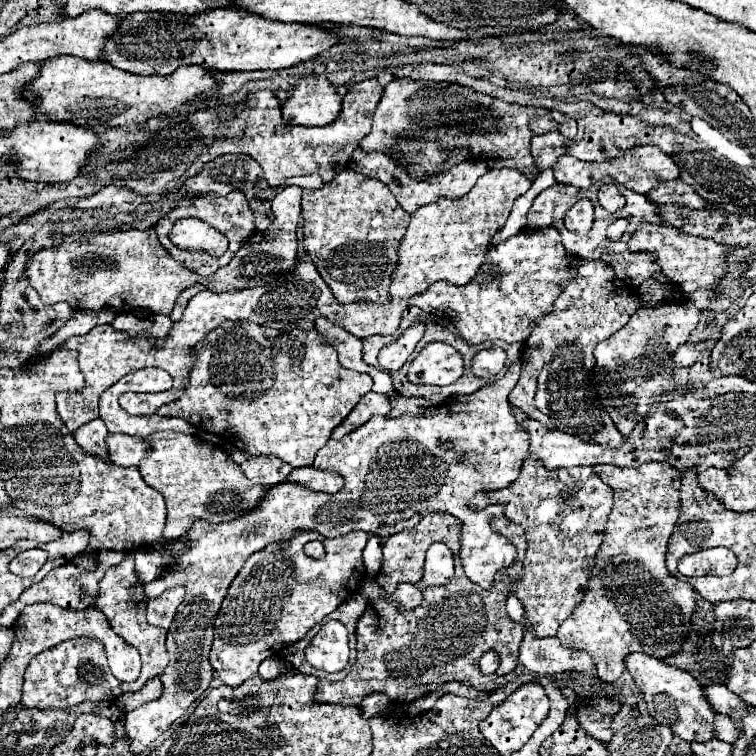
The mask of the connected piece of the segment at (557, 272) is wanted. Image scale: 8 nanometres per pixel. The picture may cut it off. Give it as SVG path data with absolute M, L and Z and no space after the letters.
M555 228L527 230L499 242L483 258L477 276L469 284L455 286L439 280L425 292L411 296L409 302L427 314L447 318L469 344L481 344L497 338L509 344L523 344L531 336L535 320L551 312L553 302L575 278L577 264L579 258L567 254Z

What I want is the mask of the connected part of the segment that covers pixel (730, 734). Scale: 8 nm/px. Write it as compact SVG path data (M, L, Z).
M715 714L713 734L715 734L715 738L719 738L723 742L729 742L729 744L733 744L739 736L739 732L735 732L735 726L731 724L729 716L723 716L723 714Z

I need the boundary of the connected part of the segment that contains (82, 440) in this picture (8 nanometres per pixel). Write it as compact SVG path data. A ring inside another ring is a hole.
M95 418L93 422L83 424L83 426L77 428L77 430L79 430L79 432L75 434L77 444L79 444L83 450L89 450L91 454L101 454L101 456L109 462L107 448L105 448L105 436L107 436L105 424L103 424L99 418Z

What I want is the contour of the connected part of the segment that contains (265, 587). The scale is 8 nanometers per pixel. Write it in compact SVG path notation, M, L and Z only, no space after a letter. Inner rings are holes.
M299 532L299 536L295 536L295 540L287 544L287 548L265 548L263 552L251 556L251 560L247 560L239 576L233 580L215 618L215 636L209 652L209 662L213 670L219 674L221 682L233 688L241 686L245 680L257 674L257 668L263 660L275 658L287 646L303 640L315 624L319 624L327 614L335 612L337 606L341 606L345 600L355 596L359 592L359 582L363 578L361 552L367 540L369 534L365 532L349 532L339 538L325 538L317 532ZM311 540L319 540L323 544L325 554L321 558L311 558L303 552L303 546Z

